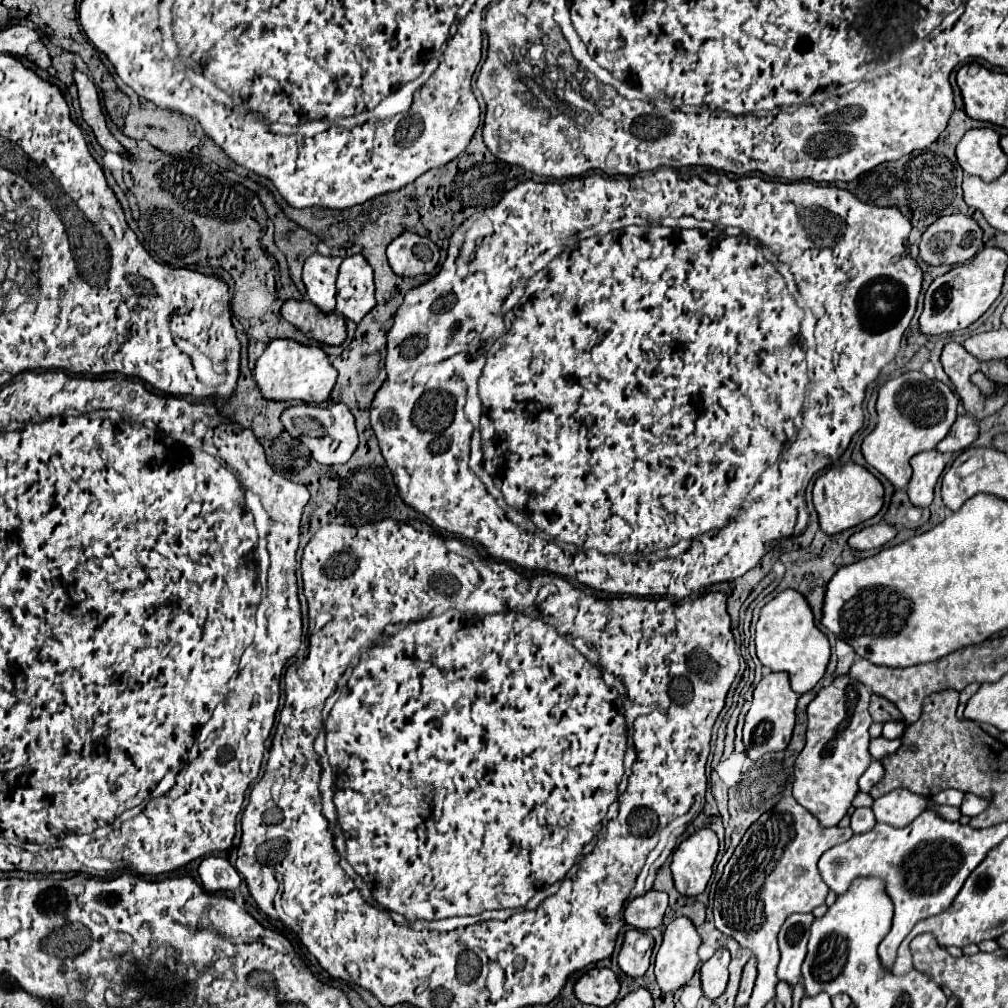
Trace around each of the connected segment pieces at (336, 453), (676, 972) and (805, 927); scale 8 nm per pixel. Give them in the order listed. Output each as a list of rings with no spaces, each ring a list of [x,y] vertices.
[[[337,403],[337,405],[329,405],[329,407],[315,407],[315,405],[297,405],[287,409],[281,415],[281,423],[285,425],[285,429],[301,439],[307,449],[311,451],[311,455],[315,455],[315,461],[319,461],[321,465],[343,465],[351,459],[351,455],[355,453],[355,449],[359,447],[359,435],[355,429],[355,417],[349,411],[347,405]]]
[[[679,917],[667,925],[655,961],[655,979],[663,993],[675,993],[693,977],[699,945],[701,937],[689,919]]]
[[[795,913],[791,915],[779,931],[779,949],[781,963],[777,975],[781,981],[795,987],[801,981],[801,963],[807,955],[809,927],[813,923],[813,913]]]

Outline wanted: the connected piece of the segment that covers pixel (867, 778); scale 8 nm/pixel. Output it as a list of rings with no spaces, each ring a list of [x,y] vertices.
[[[873,761],[873,763],[869,765],[869,769],[859,777],[859,791],[869,793],[871,787],[881,779],[883,771],[885,771],[885,769],[881,767],[881,763],[879,763],[879,761]]]

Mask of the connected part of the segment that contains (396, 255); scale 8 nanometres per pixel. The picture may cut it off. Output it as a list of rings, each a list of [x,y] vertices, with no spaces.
[[[403,233],[387,247],[389,265],[395,275],[417,277],[431,275],[439,263],[439,247],[421,235]]]

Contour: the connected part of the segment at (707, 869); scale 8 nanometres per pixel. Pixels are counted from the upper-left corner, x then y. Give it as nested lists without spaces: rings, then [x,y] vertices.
[[[701,829],[675,849],[671,871],[675,889],[681,895],[697,897],[705,891],[713,873],[717,847],[717,835],[711,829]]]

